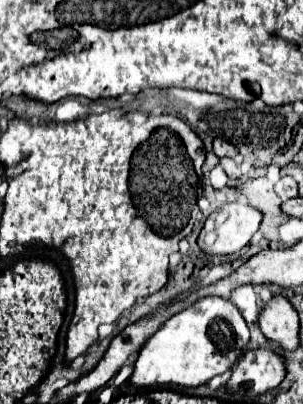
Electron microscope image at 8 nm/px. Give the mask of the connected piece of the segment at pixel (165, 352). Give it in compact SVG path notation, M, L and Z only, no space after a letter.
M207 296L167 318L155 334L145 340L131 374L135 386L195 388L229 370L249 342L249 328L237 306L219 296Z

